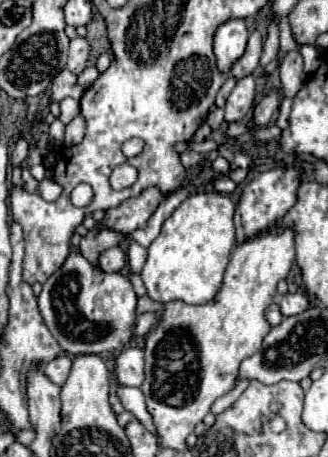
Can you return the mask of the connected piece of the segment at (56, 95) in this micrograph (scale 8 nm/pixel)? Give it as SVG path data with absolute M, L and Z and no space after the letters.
M67 68L61 70L55 78L53 78L53 86L51 86L51 100L61 102L63 98L71 96L71 98L81 98L83 88L77 84L77 76L71 74Z

